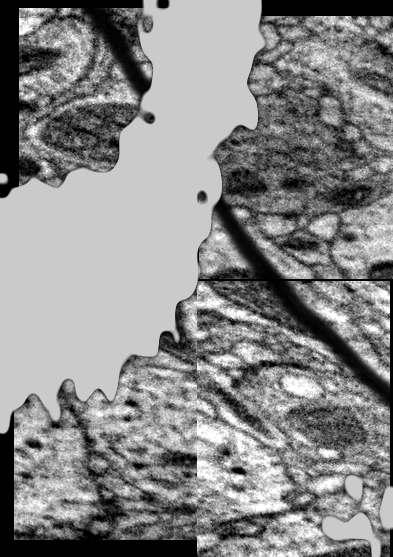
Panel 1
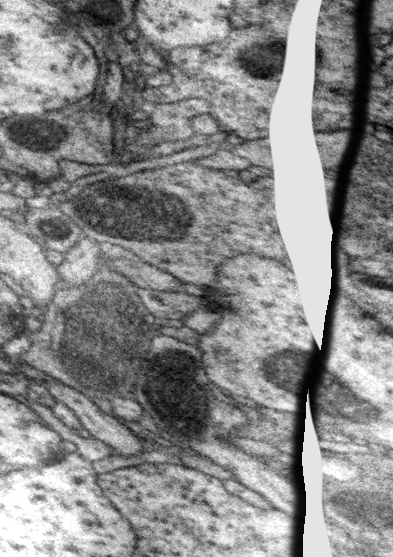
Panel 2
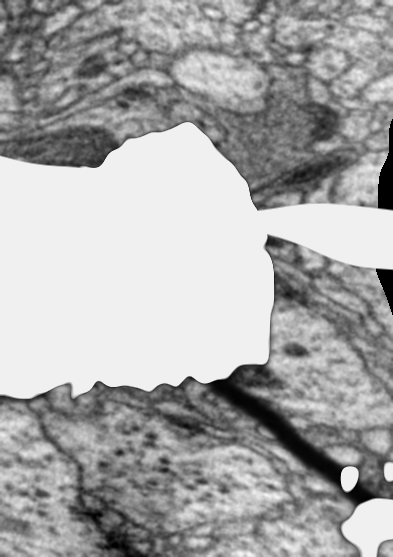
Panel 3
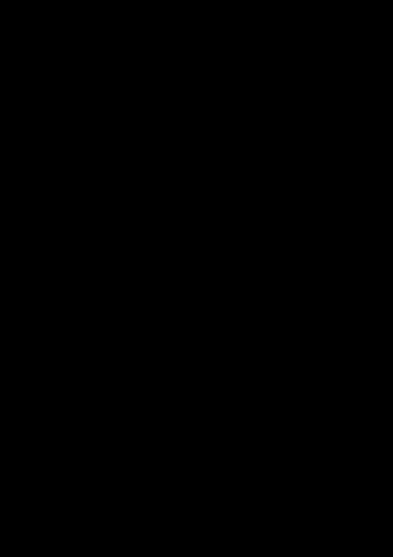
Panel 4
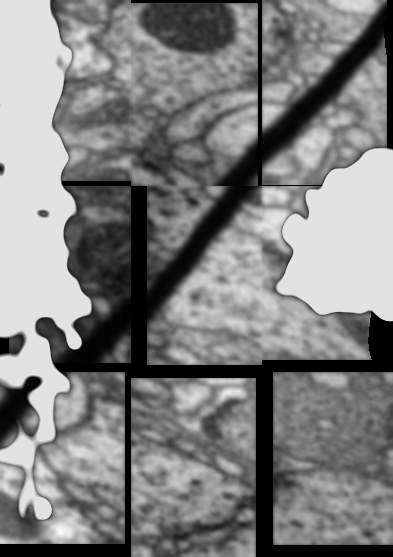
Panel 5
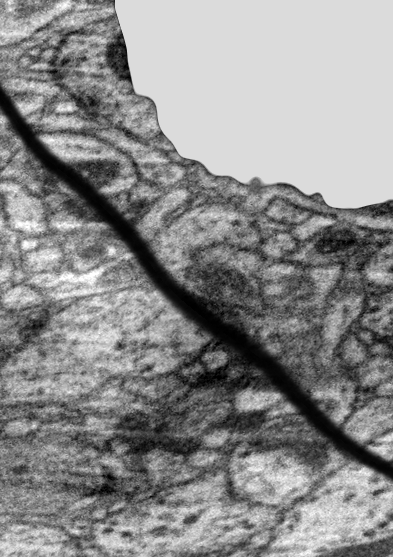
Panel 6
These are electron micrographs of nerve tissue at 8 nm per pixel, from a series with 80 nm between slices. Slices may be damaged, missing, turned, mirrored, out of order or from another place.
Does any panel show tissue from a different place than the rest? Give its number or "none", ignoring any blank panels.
none

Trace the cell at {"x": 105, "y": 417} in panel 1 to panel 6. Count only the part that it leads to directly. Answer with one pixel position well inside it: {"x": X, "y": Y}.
{"x": 190, "y": 526}

